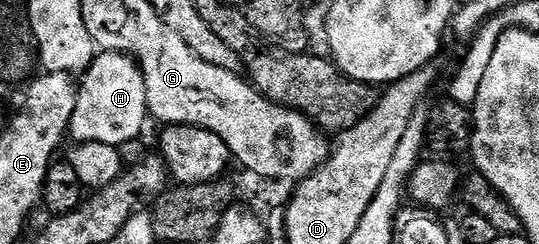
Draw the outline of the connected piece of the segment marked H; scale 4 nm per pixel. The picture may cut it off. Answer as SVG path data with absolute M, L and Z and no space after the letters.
M100 53L83 80L77 108L71 117L70 137L75 137L76 143L100 142L120 148L136 141L143 125L149 122L147 84L138 61L130 54Z

